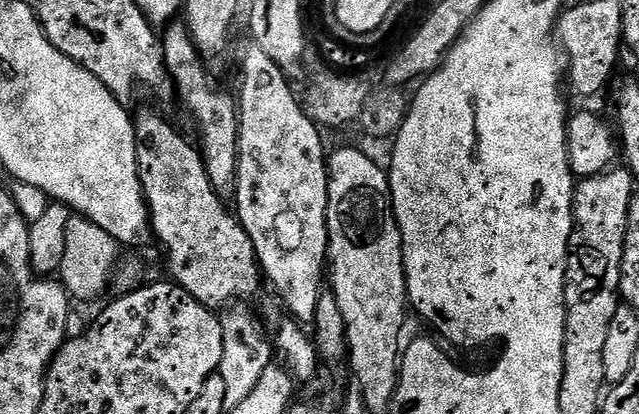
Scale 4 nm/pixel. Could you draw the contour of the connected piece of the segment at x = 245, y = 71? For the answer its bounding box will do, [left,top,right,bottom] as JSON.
[234,45,328,325]

